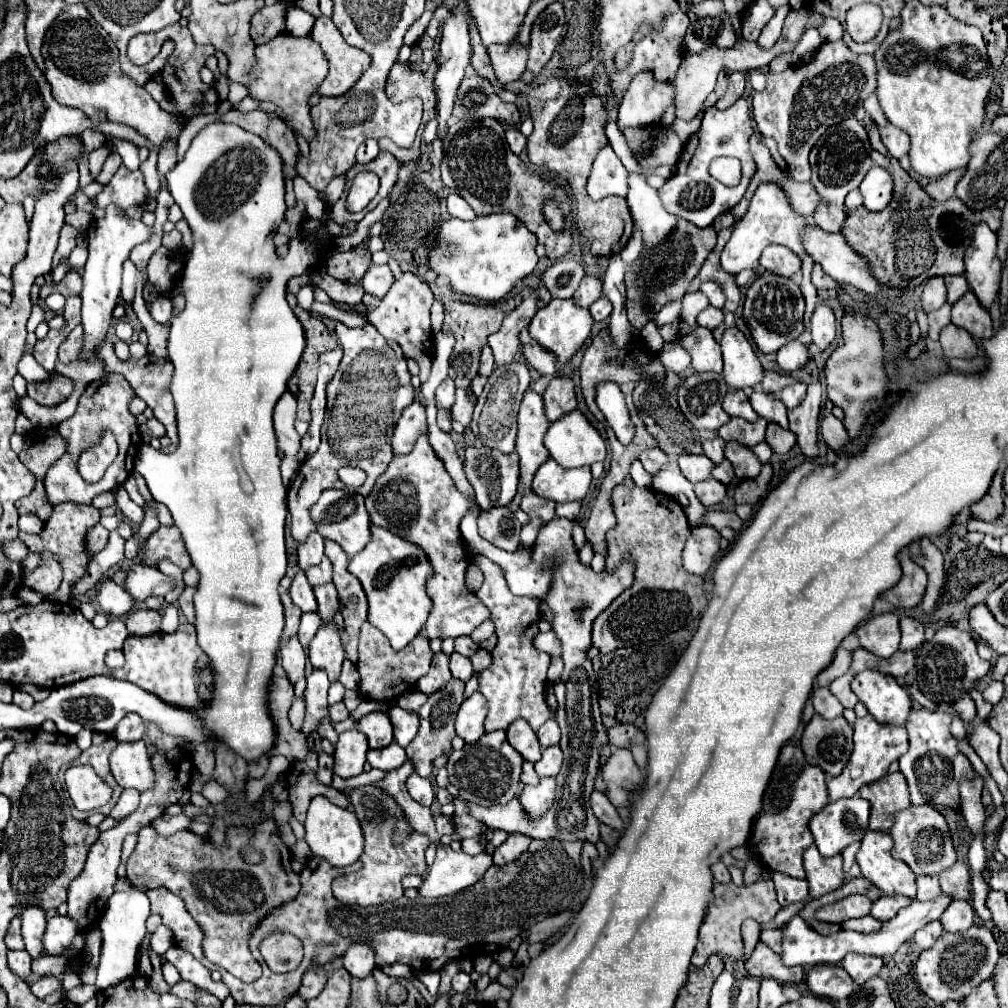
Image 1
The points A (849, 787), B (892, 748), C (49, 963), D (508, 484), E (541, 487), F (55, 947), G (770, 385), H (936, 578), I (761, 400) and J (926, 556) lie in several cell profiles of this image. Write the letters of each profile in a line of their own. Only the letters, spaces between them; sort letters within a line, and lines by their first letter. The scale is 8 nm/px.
A B
C
D
E
F
G
H J
I

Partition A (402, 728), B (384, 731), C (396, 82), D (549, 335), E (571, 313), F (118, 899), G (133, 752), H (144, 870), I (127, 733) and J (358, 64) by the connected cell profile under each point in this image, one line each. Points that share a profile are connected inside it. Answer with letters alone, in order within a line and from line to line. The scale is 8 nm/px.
A
B
C
D E
F
G
H
I
J

